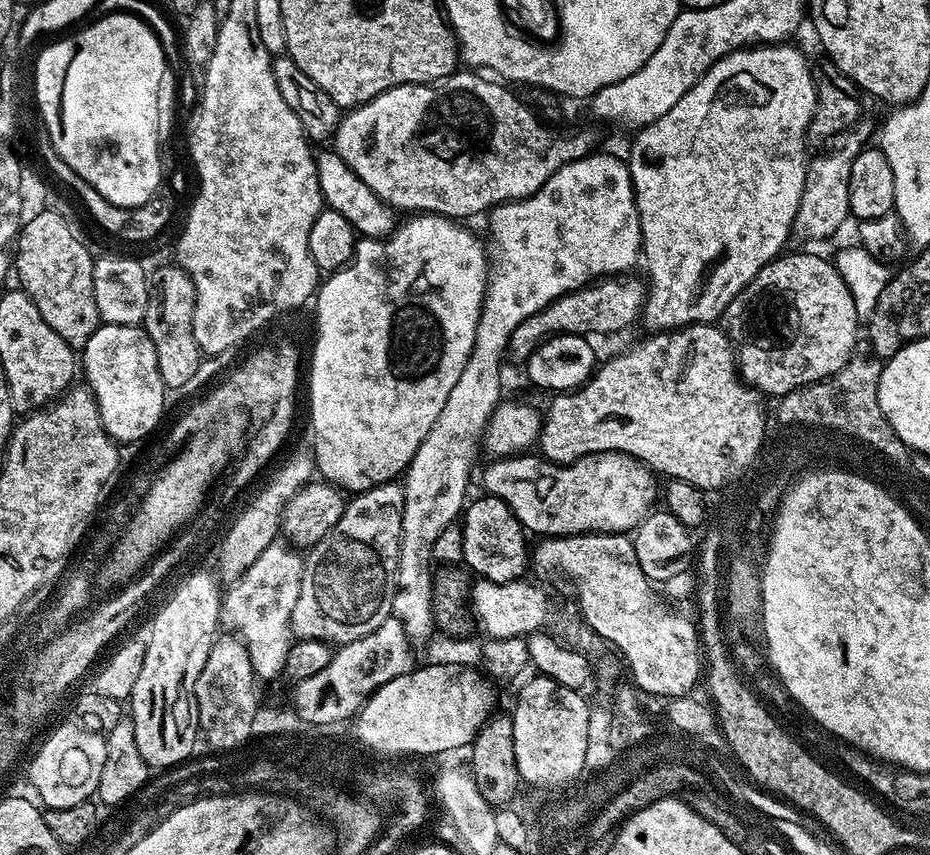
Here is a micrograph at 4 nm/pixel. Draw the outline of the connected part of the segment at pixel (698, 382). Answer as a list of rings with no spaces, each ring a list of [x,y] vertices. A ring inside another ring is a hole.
[[[715,323],[711,324],[688,324],[684,328],[674,328],[667,332],[653,332],[651,334],[645,335],[645,340],[640,340],[637,342],[633,348],[628,348],[625,352],[620,352],[617,356],[612,356],[608,361],[601,363],[597,367],[596,371],[592,374],[592,379],[584,385],[583,388],[579,390],[573,390],[567,394],[556,394],[551,397],[552,405],[549,406],[548,412],[543,413],[542,423],[540,426],[540,438],[538,441],[539,451],[542,453],[545,460],[550,460],[554,464],[573,464],[575,460],[581,460],[583,456],[593,456],[595,452],[624,452],[628,456],[634,457],[636,460],[640,460],[647,466],[651,468],[653,472],[659,474],[664,478],[671,478],[673,480],[687,480],[689,483],[697,485],[698,488],[702,489],[706,484],[721,484],[724,482],[726,485],[731,485],[735,476],[738,478],[743,477],[744,466],[749,464],[752,461],[753,452],[756,450],[757,445],[760,443],[760,434],[761,434],[761,416],[758,414],[758,404],[762,400],[761,393],[755,390],[753,387],[749,387],[748,384],[741,379],[741,374],[738,371],[738,361],[737,361],[737,351],[733,347],[733,343],[729,340],[729,336],[725,332],[723,327],[717,326]]]

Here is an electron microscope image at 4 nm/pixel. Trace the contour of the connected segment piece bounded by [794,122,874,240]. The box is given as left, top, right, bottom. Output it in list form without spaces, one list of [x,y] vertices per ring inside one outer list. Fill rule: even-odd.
[[[857,122],[831,141],[832,149],[825,156],[813,155],[808,161],[808,173],[802,190],[802,202],[798,202],[795,235],[808,240],[824,240],[832,236],[847,220],[850,220],[850,166],[852,160],[869,143],[868,135],[874,128],[865,122]]]

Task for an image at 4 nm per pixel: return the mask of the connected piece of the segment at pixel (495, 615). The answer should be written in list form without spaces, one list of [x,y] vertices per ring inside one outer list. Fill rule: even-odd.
[[[480,578],[470,588],[470,612],[476,615],[480,628],[488,638],[528,637],[532,632],[551,629],[556,612],[548,596],[536,584],[527,584],[527,579],[511,580],[505,584]]]

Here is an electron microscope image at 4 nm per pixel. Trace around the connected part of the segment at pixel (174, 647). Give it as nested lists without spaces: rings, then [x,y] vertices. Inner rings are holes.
[[[192,572],[172,592],[172,597],[161,606],[152,620],[152,629],[146,635],[144,661],[138,674],[138,682],[134,682],[134,690],[130,697],[132,713],[130,719],[134,726],[134,739],[138,742],[138,754],[146,761],[149,769],[167,770],[183,764],[193,755],[196,738],[200,732],[198,718],[198,702],[195,701],[195,683],[202,666],[206,666],[206,658],[210,658],[210,650],[216,644],[221,631],[220,601],[222,588],[217,577],[208,572]]]

